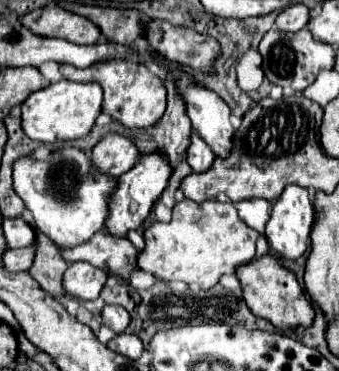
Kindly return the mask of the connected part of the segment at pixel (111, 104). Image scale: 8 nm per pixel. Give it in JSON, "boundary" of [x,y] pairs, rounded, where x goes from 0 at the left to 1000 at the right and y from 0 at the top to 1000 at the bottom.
{"boundary":[[[316,167],[316,178],[268,178],[268,183],[221,183],[180,173],[174,178],[186,210],[215,221],[286,221],[298,226],[304,259],[304,302],[316,302],[333,323],[357,329],[375,345],[440,345],[463,334],[493,291],[493,248],[481,216],[451,199],[440,183],[410,178],[410,167]]]}

